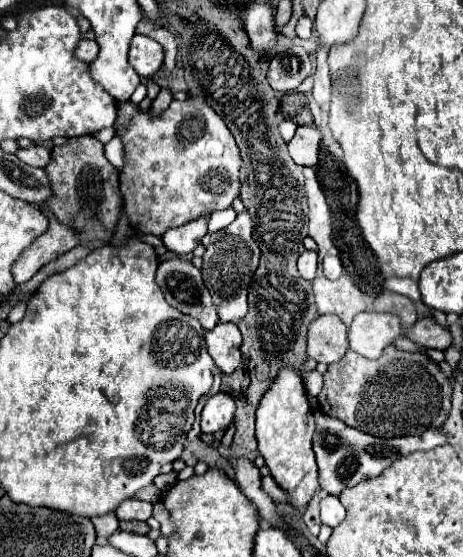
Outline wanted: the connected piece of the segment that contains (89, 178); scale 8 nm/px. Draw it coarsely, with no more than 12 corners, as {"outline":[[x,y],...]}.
{"outline":[[95,136],[51,150],[59,222],[111,242],[117,172]]}

